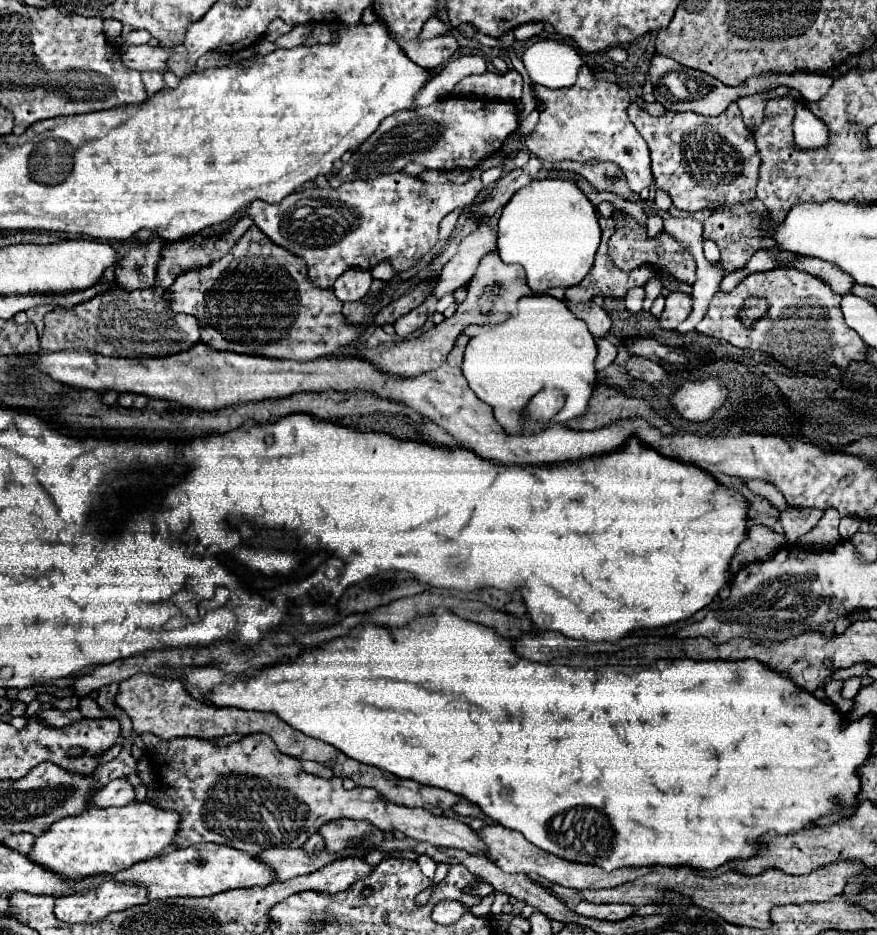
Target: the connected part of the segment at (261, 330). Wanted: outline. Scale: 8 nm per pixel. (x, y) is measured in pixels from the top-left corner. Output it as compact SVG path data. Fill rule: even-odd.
M253 225L221 261L177 277L165 291L165 301L173 313L191 313L201 325L201 341L213 349L311 361L333 355L341 345L359 339L369 327L395 323L401 315L419 307L431 291L433 287L419 285L381 309L369 323L349 323L341 311L343 303L335 297L333 289L317 289L309 281L305 261L269 241Z

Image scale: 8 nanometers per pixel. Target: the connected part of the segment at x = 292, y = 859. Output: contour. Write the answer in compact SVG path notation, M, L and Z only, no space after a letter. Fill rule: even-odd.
M265 849L265 853L255 857L275 871L277 881L313 873L323 865L339 859L339 855L329 855L325 851L321 851L321 855L307 855L301 849Z

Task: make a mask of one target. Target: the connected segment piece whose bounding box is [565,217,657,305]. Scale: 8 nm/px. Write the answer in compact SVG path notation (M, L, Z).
M599 217L599 225L603 229L603 237L591 271L579 285L565 289L565 295L569 297L569 301L573 301L573 305L589 303L597 295L625 297L631 287L643 287L649 279L657 277L657 269L653 269L651 265L639 265L631 273L613 273L613 263L609 259L603 259L603 255L607 255L607 241L613 235L615 223L611 217Z

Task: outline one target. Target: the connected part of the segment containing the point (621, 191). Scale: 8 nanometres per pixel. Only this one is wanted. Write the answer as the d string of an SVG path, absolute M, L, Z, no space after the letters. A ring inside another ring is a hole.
M555 161L551 165L557 169L565 169L565 171L577 171L599 191L611 191L627 201L643 203L638 194L629 190L621 167L617 163L611 163L611 161L593 161L593 163Z

